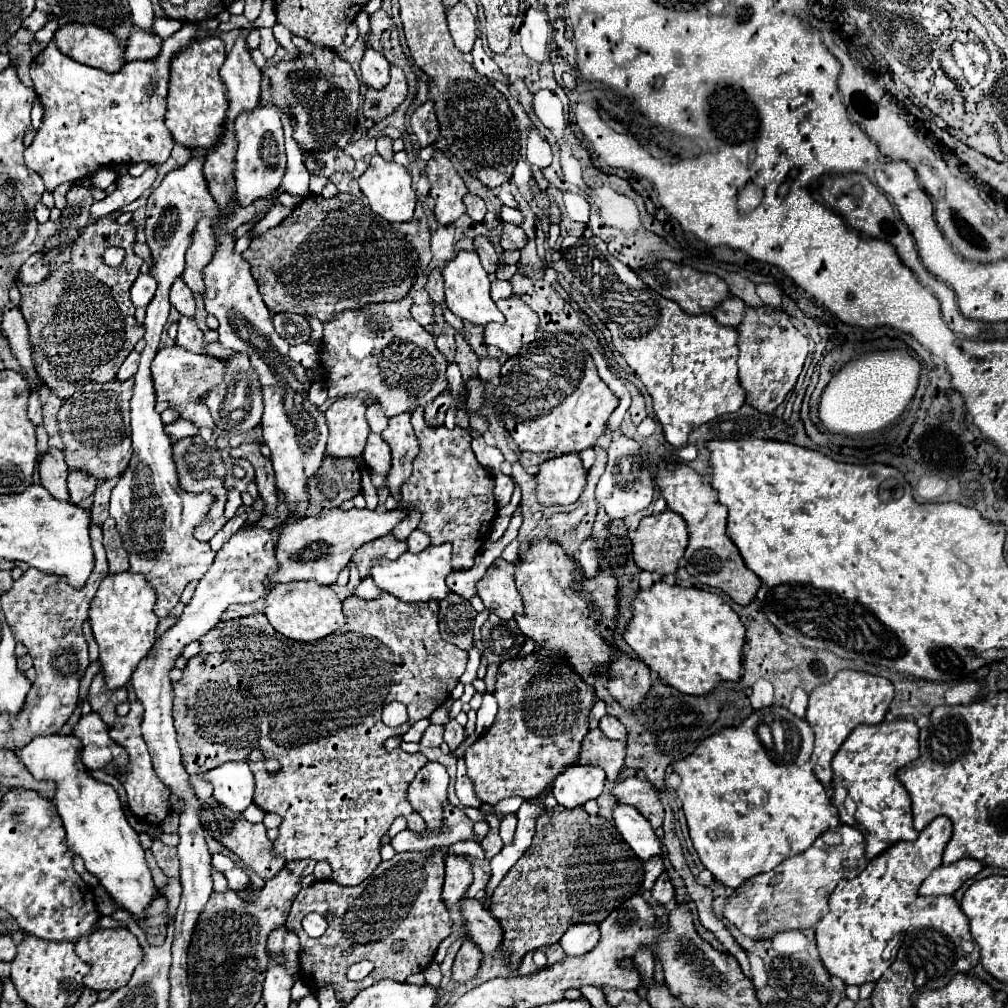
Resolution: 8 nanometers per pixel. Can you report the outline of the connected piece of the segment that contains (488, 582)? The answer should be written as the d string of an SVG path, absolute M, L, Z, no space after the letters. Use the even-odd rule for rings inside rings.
M497 559L477 585L477 595L481 597L483 605L505 621L513 619L515 613L523 613L523 601L515 587L513 571L513 563Z

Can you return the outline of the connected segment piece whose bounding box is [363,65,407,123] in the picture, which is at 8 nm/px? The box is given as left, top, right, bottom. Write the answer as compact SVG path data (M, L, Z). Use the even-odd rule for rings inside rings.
M393 65L391 67L391 81L389 81L387 89L381 89L381 91L367 89L365 103L363 103L365 117L371 117L375 123L379 123L381 119L389 117L405 101L405 97L407 97L405 75L397 65Z

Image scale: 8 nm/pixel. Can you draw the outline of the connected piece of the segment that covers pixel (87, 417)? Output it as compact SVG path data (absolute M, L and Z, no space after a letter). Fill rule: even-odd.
M133 379L91 383L69 397L57 419L65 443L65 461L69 469L83 469L99 483L119 477L133 455L131 425L129 425L129 399L133 395Z

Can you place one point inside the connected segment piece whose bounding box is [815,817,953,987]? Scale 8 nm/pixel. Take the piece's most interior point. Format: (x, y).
(865, 913)

